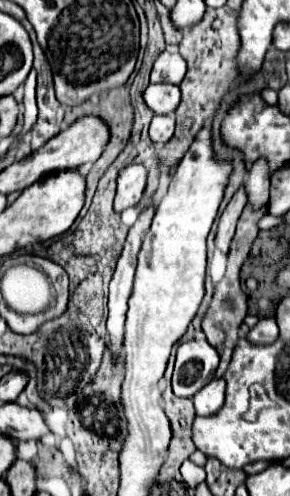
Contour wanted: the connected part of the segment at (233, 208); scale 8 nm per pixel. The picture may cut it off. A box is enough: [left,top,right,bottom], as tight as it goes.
[215,184,247,252]

